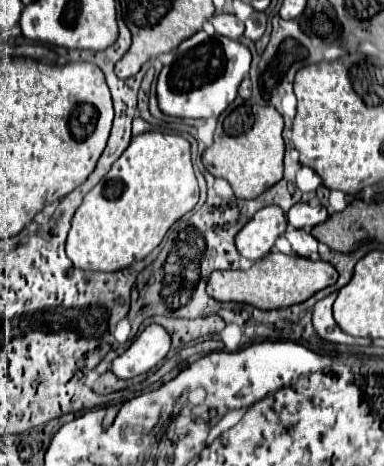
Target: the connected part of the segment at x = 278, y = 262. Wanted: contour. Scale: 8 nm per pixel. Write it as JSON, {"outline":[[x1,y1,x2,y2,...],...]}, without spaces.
{"outline":[[270,252,258,262,252,264,250,270,220,270,212,272,208,280,208,294,218,302,242,302,260,310,276,310,282,306,292,306,308,300,318,290,336,284,338,272,328,262,314,262,300,256,286,256,280,252]]}

